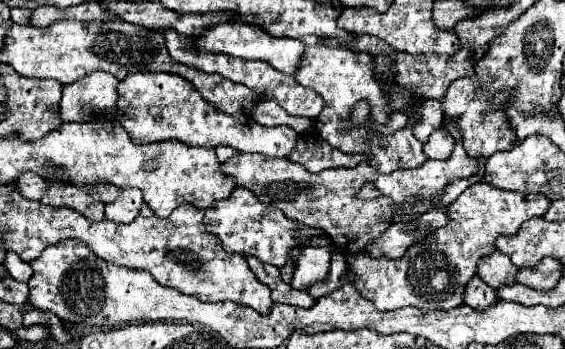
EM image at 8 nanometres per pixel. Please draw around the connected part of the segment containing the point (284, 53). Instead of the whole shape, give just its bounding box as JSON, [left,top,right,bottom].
[195,22,305,74]

